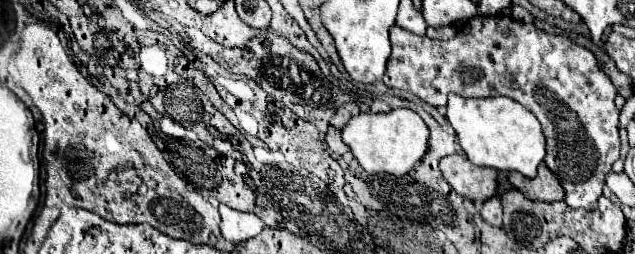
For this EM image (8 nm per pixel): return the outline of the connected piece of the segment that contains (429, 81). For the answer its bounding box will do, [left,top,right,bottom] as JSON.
[383,16,619,210]

